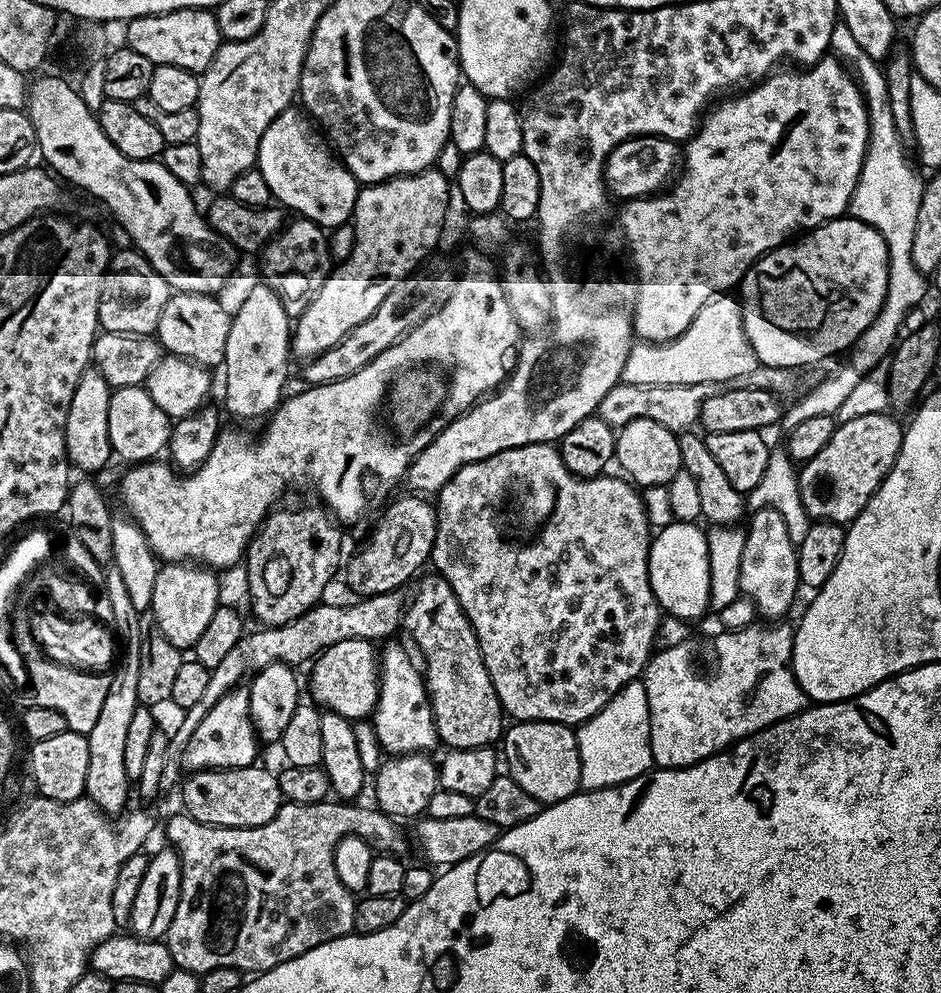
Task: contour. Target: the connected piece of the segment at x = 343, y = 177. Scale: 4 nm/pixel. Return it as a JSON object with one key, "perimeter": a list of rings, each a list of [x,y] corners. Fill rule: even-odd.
{"perimeter":[[[299,107],[288,108],[266,126],[258,146],[256,167],[266,178],[273,197],[285,209],[293,208],[297,217],[313,220],[325,230],[351,221],[361,185],[326,143],[319,127]]]}

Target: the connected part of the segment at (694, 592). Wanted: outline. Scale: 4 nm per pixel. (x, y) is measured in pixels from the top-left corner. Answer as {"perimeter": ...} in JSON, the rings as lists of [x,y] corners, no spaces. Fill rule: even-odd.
{"perimeter":[[[676,520],[651,537],[648,545],[648,578],[650,590],[660,604],[661,613],[681,622],[696,620],[709,611],[710,568],[707,535],[696,522]]]}

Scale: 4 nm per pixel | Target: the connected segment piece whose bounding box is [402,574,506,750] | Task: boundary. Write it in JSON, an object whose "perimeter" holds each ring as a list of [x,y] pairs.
{"perimeter":[[[439,574],[431,575],[421,575],[415,581],[416,593],[407,601],[402,628],[412,635],[417,650],[424,655],[422,675],[428,687],[439,743],[445,749],[458,750],[495,745],[506,731],[504,707],[494,690],[494,682],[490,682],[478,638],[454,590],[450,590],[450,582]]]}

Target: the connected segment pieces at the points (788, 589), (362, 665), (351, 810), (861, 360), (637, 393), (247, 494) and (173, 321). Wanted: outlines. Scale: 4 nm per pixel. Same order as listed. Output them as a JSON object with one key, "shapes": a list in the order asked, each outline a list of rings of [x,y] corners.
{"shapes":[[[[757,508],[748,520],[748,530],[743,533],[741,565],[737,582],[739,595],[748,599],[755,608],[755,615],[768,622],[776,622],[788,612],[796,600],[796,591],[801,591],[798,574],[797,545],[790,542],[789,531],[782,514],[773,508]]],[[[347,640],[334,642],[334,646],[324,649],[311,665],[311,699],[321,709],[337,712],[353,722],[371,717],[376,711],[376,699],[380,693],[378,652],[372,648],[375,647],[370,640]]],[[[284,802],[281,803],[278,814],[274,814],[274,818],[270,818],[270,822],[253,828],[219,828],[213,824],[203,824],[193,820],[187,814],[170,817],[167,843],[175,848],[182,862],[182,886],[178,898],[178,910],[174,910],[174,922],[170,922],[170,930],[166,937],[173,965],[197,974],[219,968],[236,968],[241,974],[259,974],[268,972],[282,962],[290,962],[290,958],[298,958],[302,954],[306,954],[306,950],[314,950],[314,946],[322,946],[322,942],[330,942],[339,936],[349,935],[354,929],[354,914],[350,910],[350,894],[346,890],[346,886],[342,886],[342,882],[338,882],[338,870],[334,870],[334,850],[338,846],[338,842],[342,842],[342,838],[347,836],[357,836],[372,845],[373,849],[387,850],[392,854],[399,853],[401,851],[399,848],[404,844],[404,832],[393,817],[388,816],[375,806],[359,808],[358,805],[359,803],[356,802],[325,802],[322,804]]],[[[837,23],[830,34],[828,43],[831,55],[839,58],[854,73],[860,93],[864,95],[864,105],[868,111],[868,153],[858,178],[858,186],[852,195],[850,216],[853,220],[866,222],[886,242],[888,251],[888,289],[880,313],[870,322],[870,326],[858,337],[850,349],[848,361],[833,376],[816,384],[801,400],[785,407],[782,412],[782,424],[785,429],[798,426],[805,418],[814,418],[814,414],[835,414],[838,406],[846,402],[850,390],[858,386],[866,374],[881,367],[889,359],[890,353],[898,343],[900,327],[904,319],[924,300],[925,273],[919,272],[910,258],[910,249],[914,243],[914,222],[918,222],[918,206],[922,202],[925,181],[912,169],[910,161],[904,157],[906,142],[901,139],[898,130],[894,130],[894,118],[890,111],[890,90],[886,86],[884,69],[858,46],[846,26]]],[[[618,383],[600,400],[598,415],[613,428],[625,428],[638,418],[650,418],[674,433],[687,432],[700,419],[702,402],[718,391],[714,384],[626,384]]],[[[472,256],[468,260],[468,268],[472,272],[465,276],[463,273],[457,279],[456,288],[438,311],[418,322],[418,326],[394,342],[394,346],[382,350],[374,362],[366,362],[358,374],[350,374],[350,378],[338,378],[338,382],[305,387],[305,392],[281,400],[275,412],[267,417],[265,424],[268,425],[260,440],[251,440],[246,433],[236,428],[229,432],[228,429],[221,431],[214,442],[214,450],[210,450],[210,458],[206,458],[206,462],[202,462],[196,471],[185,476],[177,474],[168,462],[140,462],[129,467],[132,469],[120,480],[123,511],[140,527],[142,534],[146,534],[148,544],[157,557],[164,562],[191,562],[212,570],[234,567],[239,560],[241,563],[245,559],[248,543],[269,512],[281,503],[280,495],[287,484],[309,484],[316,488],[317,494],[321,496],[319,499],[340,522],[358,519],[371,504],[383,505],[407,477],[412,459],[427,446],[430,439],[429,433],[420,430],[413,435],[417,435],[413,440],[395,444],[376,429],[380,403],[383,400],[385,403],[397,377],[417,366],[432,366],[428,364],[441,364],[449,368],[452,373],[448,376],[448,388],[446,384],[446,395],[442,400],[442,412],[444,408],[445,417],[448,418],[465,412],[476,401],[495,392],[508,379],[510,353],[517,347],[522,329],[506,302],[501,281],[484,272],[488,268],[487,262],[480,256]]],[[[176,292],[169,295],[166,306],[162,306],[162,318],[158,318],[158,326],[154,333],[156,339],[160,341],[161,349],[167,355],[177,356],[209,370],[219,369],[223,365],[226,338],[230,338],[233,313],[227,312],[223,302],[216,299],[220,298],[207,292]]]]}

